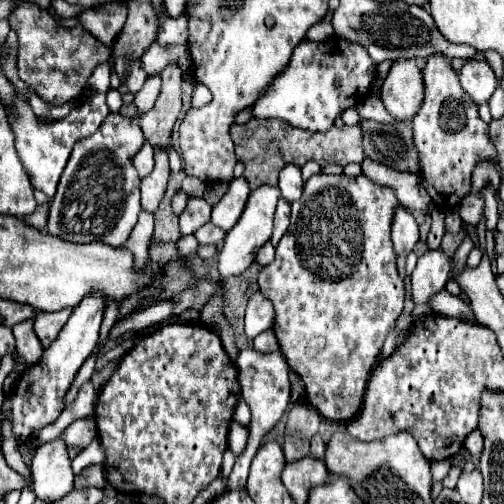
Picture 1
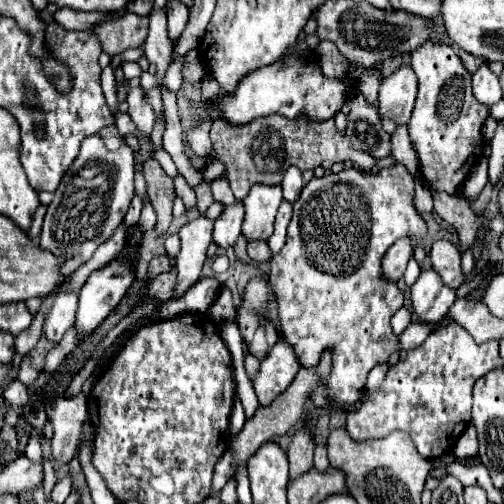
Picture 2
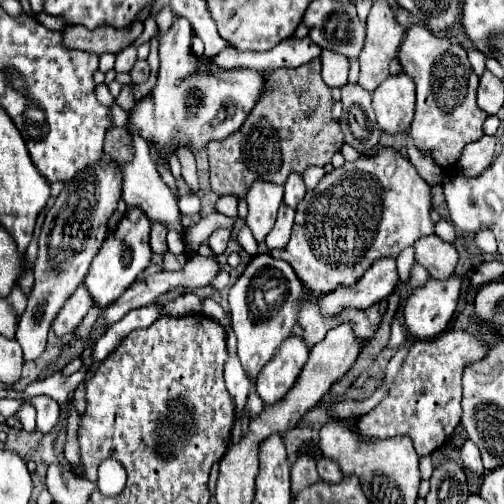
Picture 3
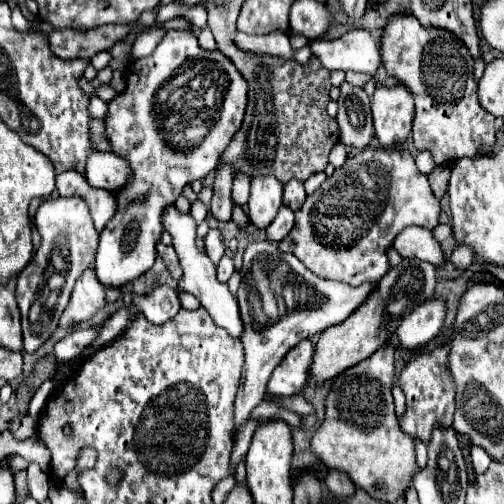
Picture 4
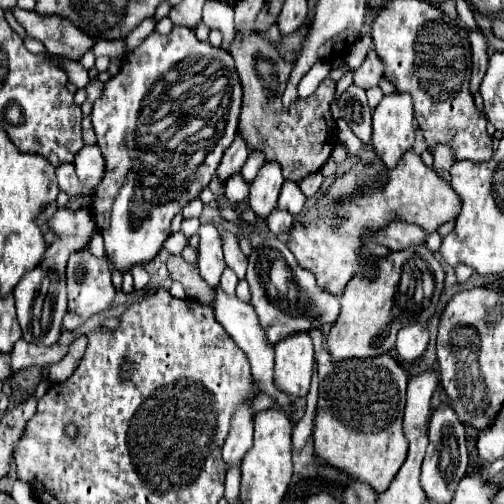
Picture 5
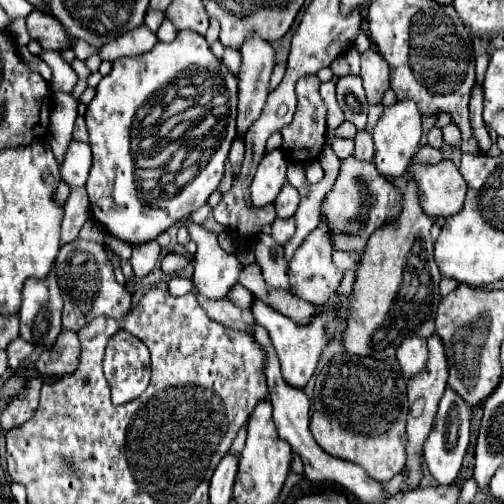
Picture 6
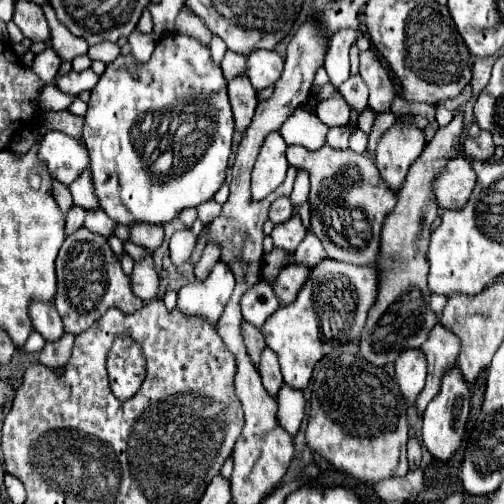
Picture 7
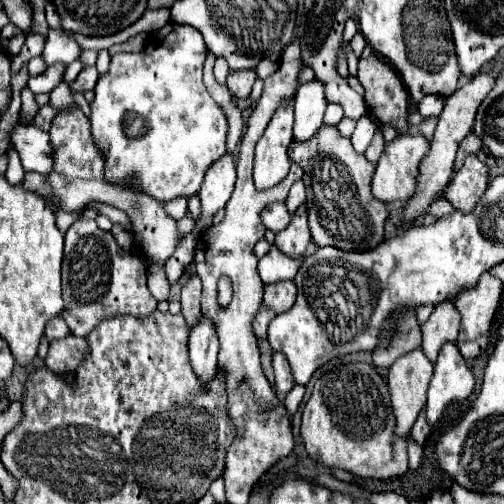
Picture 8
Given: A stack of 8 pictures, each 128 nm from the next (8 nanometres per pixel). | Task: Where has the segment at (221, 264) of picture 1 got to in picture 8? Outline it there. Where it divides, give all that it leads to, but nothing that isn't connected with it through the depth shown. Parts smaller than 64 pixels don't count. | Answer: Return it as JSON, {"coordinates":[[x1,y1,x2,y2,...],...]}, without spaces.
{"coordinates":[[292,102,286,108,276,110,266,132,256,144,254,160,254,184,258,190,268,190,276,186,290,170,288,146,292,142,294,112]]}

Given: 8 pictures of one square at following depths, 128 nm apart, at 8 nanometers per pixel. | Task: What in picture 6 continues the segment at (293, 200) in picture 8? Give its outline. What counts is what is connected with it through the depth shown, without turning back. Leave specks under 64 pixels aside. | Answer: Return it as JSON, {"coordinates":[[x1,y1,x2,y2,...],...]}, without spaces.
{"coordinates":[[318,160,308,162,308,164,304,166,304,170,306,170,306,180,308,180,310,184,320,182,320,180,322,180,322,176,324,176,324,170,322,170,322,166,320,166,320,162,318,162]]}

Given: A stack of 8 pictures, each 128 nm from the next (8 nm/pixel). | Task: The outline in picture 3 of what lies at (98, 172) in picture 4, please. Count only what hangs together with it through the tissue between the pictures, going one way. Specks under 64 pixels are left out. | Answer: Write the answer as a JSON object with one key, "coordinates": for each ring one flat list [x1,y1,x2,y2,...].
{"coordinates":[[136,130,132,132,132,138,134,138,136,154,134,154,134,162,122,164,122,176,124,176,124,180,122,180,122,200,128,206,142,208,152,222,164,222,164,224,168,224,170,230,178,230,180,234,184,234,184,228,178,224,178,216,180,216,178,200,174,198,174,194,170,192,170,188,162,182,162,178,160,178,154,162,150,160,148,142]]}

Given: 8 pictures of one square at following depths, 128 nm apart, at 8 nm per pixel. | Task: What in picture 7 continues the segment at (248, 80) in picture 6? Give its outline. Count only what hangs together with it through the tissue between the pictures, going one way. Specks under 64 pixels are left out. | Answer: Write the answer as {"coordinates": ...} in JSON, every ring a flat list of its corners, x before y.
{"coordinates":[[256,50,246,58,248,78,256,92,272,86,282,74,282,58,274,50]]}

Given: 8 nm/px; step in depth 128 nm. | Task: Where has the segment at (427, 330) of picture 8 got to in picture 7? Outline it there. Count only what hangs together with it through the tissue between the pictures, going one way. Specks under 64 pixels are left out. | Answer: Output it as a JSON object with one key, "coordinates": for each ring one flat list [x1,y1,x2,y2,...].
{"coordinates":[[436,324,434,330,430,332,428,340,422,344,422,350,428,358,428,376,426,376,426,386,424,392,416,398,416,412,422,416,424,408,430,404,430,400,440,392,440,382,442,376,456,366,456,356,460,352,460,340,446,330,442,324]]}

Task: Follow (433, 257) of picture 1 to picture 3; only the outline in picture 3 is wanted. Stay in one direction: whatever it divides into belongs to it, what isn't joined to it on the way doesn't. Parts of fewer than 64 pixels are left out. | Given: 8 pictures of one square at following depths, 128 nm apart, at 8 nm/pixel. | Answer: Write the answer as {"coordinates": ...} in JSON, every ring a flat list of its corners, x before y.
{"coordinates":[[428,278,428,284,408,298,404,308,404,324,416,340,430,340,444,332,460,298,461,280]]}

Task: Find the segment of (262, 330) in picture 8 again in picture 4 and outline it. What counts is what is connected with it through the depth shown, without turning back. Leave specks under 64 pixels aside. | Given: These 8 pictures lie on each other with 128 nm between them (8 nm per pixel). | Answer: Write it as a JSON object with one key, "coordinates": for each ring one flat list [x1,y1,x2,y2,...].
{"coordinates":[[222,256,220,262,216,264,216,278,220,282,228,282,228,278,232,276,234,272,234,264,232,264,232,258,230,256]]}

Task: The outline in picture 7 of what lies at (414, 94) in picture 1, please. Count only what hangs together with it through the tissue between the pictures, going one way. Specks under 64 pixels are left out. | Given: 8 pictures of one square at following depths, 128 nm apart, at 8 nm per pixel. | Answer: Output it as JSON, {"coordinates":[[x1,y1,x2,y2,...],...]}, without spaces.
{"coordinates":[[396,120,380,138,376,146,376,166,382,180,398,190,406,178,410,164,422,154,426,146,424,132,404,120]]}

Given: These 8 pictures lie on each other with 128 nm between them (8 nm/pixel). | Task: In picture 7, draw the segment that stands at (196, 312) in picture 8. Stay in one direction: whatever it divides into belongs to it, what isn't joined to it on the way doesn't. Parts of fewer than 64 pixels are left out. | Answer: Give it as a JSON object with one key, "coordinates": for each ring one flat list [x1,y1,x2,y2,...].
{"coordinates":[[216,242,206,244,206,248,204,248,204,252,202,252,202,258,198,260,196,270,194,270,196,278,202,280,218,260,220,260,220,248,218,248,218,244,216,244]]}

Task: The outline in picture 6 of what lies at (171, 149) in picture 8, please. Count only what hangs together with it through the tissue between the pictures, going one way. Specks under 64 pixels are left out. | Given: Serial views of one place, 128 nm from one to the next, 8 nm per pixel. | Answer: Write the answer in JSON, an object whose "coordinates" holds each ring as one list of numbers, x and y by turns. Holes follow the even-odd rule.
{"coordinates":[[178,32,176,34,176,38,172,40,172,42,168,42,168,44,164,44,164,42,156,42,154,44,154,48,150,50,150,52,146,52,144,56,134,56,134,58,118,58,116,62,114,62,114,66,112,66,112,72,108,74,108,76,104,76,102,80,100,80,100,84,98,84,98,88,96,88,96,96,94,96,94,100,88,104,88,112,86,112,86,126,88,126,88,132,90,132,90,146,92,146,92,152,94,152,94,160,92,160,92,170,90,170,90,178,88,178,88,182,86,182,86,190,88,190,88,196,90,196,90,212,92,212,92,218,98,222,98,224,102,224,104,226,104,230,110,234,110,236,114,236,114,238,118,238,118,240,122,240,122,242,126,242,126,244,130,244,130,246,138,246,138,244,146,244,146,242,152,242,152,240,156,240,162,232,166,232,172,224,176,224,178,220,182,220,182,218,186,218,192,210,196,210,196,208,200,208,200,206,204,206,206,204,206,200,208,200,208,196,218,188,218,184,220,184,220,180,222,180,222,176,224,176,224,164,226,164,226,158,228,158,228,152,230,152,230,146,232,146,232,142,234,142,234,138,236,138,236,84,238,84,238,80,236,80,236,76,210,52,210,46,208,46,208,42,206,42,206,38,204,36,200,36,200,34,196,34,196,32],[202,72,206,72,206,74,214,74,214,72,218,72,218,78,220,80,224,80,226,82,226,94,228,94,228,118,226,118,226,122,224,122,224,132,212,132,210,134,210,160,206,160,204,164,202,164,202,168,198,170,198,174,190,180,190,182,186,182,182,188,178,188,176,192,164,192,164,196,152,196,150,200,142,200,140,204,138,204,138,198,146,198,146,190,142,190,140,186,138,186,138,180,136,180,136,176,122,176,120,174,120,170,122,170,122,166,120,164,124,164,126,162,126,166,128,166,128,170,132,170,134,166,130,166,130,162,132,162,132,158,126,154,128,150,130,150,130,138,134,138,134,136,138,136,138,112,140,112,140,108,142,108,142,104,154,94,154,92,160,92,160,90,164,90,164,88,168,88,170,84,172,84,172,80,178,80,178,78,182,78,184,74,186,74,186,78,188,76,198,76,198,74,202,74],[116,178,122,178,120,182,128,182,128,184,116,184],[122,186,128,186,126,190,122,188],[132,186,134,186,134,190,138,190,136,194,138,194,138,198,136,200,132,200,130,196,130,190,132,190],[142,192,142,194,140,194],[114,194,116,194,116,198,114,198]]}

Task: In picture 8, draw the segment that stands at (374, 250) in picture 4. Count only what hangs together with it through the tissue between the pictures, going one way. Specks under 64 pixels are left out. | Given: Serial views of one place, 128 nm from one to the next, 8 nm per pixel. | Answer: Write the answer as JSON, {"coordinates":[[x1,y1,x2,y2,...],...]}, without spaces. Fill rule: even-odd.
{"coordinates":[[470,154,464,160,464,166,452,178,452,184,446,188,444,198,460,212,472,212,474,204,482,198,488,186,488,166,476,156],[280,280,264,288,264,304,270,306,274,312,286,312,288,308,292,308,294,300,296,300,294,280]]}

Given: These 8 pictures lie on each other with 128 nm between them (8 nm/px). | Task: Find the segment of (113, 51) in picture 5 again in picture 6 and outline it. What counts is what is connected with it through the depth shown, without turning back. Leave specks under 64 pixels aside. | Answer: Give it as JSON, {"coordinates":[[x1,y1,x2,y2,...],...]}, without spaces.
{"coordinates":[[72,38,72,42,74,42,72,50,76,52,76,58,78,58,78,60,86,60,86,58,90,58,92,54,96,54,96,52,98,52,98,48,90,46,88,42,82,42,82,40,76,40,76,38]]}

